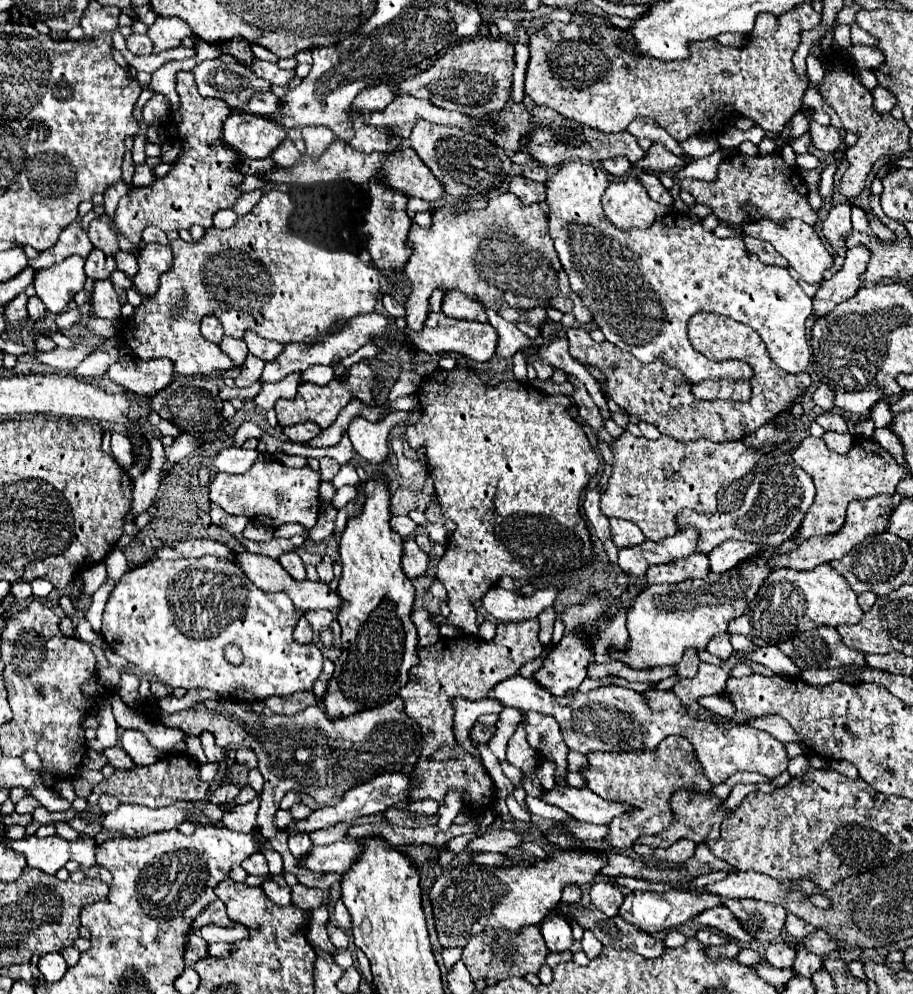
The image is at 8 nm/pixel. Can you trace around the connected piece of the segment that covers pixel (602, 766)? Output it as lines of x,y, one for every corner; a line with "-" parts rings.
682,736
664,738
656,750
642,752
590,752
588,766
580,768
580,774
586,782
586,788
596,792
598,796
612,802
626,802
630,810
622,816
616,816
608,824
608,836
604,838
612,848
632,848
634,842
644,834
658,834
664,830
670,820
670,798
678,788
694,788
694,790
710,790
712,782
704,776
704,768
698,762
692,744

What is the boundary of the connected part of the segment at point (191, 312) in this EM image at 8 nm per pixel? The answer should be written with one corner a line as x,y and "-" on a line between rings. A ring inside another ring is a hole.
272,190
262,196
252,212
240,216
232,228
212,228
206,232
202,242
196,244
186,244
180,238
174,240
170,244
174,252
174,264
160,276
158,292
150,298
144,298
122,328
122,340
132,350
132,356
140,360
168,358
174,362
174,374
182,376
212,374
218,370
234,368
234,362
220,350
218,344
210,344
200,334
200,322
204,316
208,316
208,312
220,316
224,332
234,338
242,338
246,330
252,330
258,336
280,344
300,342
304,336
320,336
320,332
324,332
328,324
336,320
336,316
352,318
358,314
374,312
380,294
378,272
372,266
362,264
360,258
352,252
332,252
296,236
288,228
292,210
294,204
290,202
288,194

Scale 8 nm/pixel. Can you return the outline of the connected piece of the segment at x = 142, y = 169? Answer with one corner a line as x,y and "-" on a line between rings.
146,164
136,166
136,174
134,174
134,178
132,178
134,186
148,186
148,184
152,184
154,180
156,180
156,176
152,174
152,168
150,168
150,166
146,166

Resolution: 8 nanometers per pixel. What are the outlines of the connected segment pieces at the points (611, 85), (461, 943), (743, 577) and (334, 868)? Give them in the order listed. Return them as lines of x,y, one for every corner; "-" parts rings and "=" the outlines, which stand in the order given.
802,4
784,16
759,14
756,18
750,42
742,48
726,48
718,40
704,44
692,44
692,56
688,60
664,62
652,56
628,54
618,48
618,42
628,42
628,34
620,28
598,24
600,16
574,12
572,24
550,22
530,36
530,64
526,72
526,92
538,106
556,108
564,118
576,120
584,126
602,132
624,132
634,118
652,118
674,140
682,142
694,134
718,132
730,114
748,116
758,122
764,132
780,134
790,118
802,108
802,98
810,84
808,76
794,72
792,54
800,44
800,34
820,24
820,14
810,4
=
554,850
550,852
550,860
538,858
536,866
516,866
508,870
478,864
448,868
428,892
436,920
438,942
442,948
464,948
468,938
482,934
488,928
504,928
512,934
520,934
524,926
538,926
560,902
564,886
584,886
594,882
600,868
604,868
604,856
590,850
=
764,546
764,556
760,556
760,560
748,560
740,568
722,574
710,572
704,580
684,580
680,584
656,584
644,588
628,610
626,650
610,650
610,656
636,670
650,670
678,664
686,648
706,650
706,644
714,634
724,634
728,622
744,614
748,600
756,596
758,586
770,574
764,564
768,564
772,552
780,552
780,548
=
350,838
338,840
328,846
312,846
308,854
298,858
298,866
312,872
346,872
346,868
356,860
360,852
360,842

